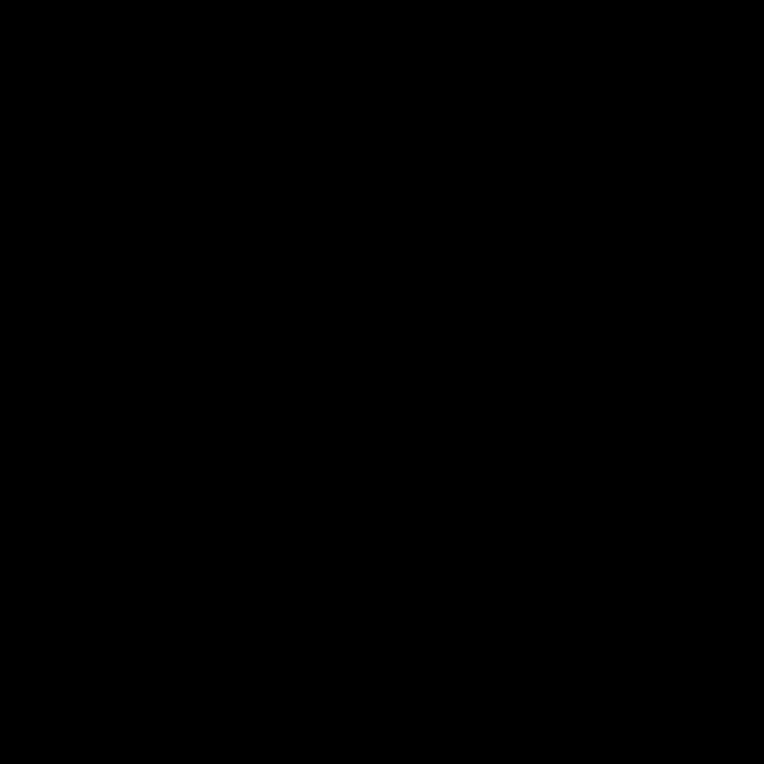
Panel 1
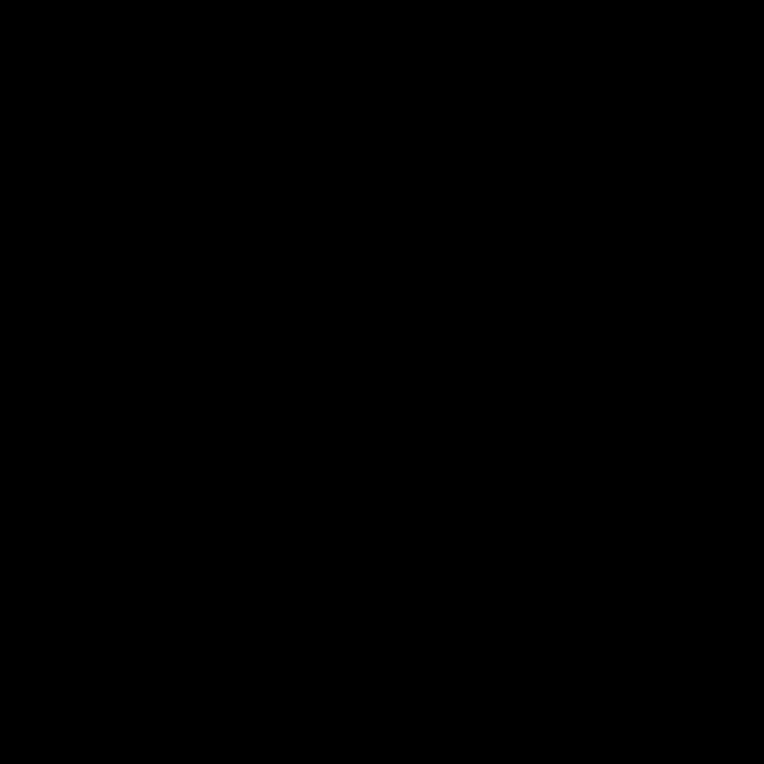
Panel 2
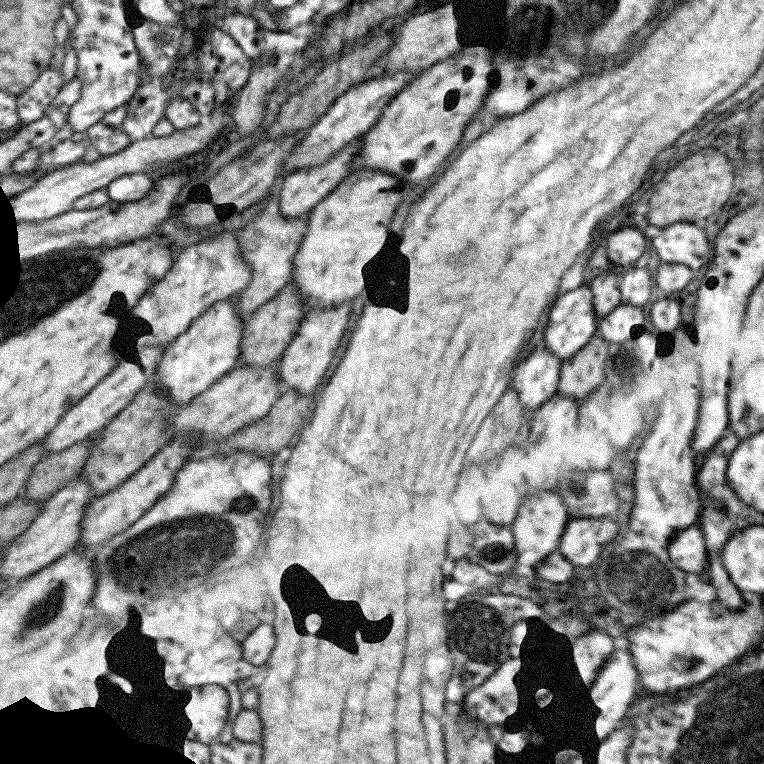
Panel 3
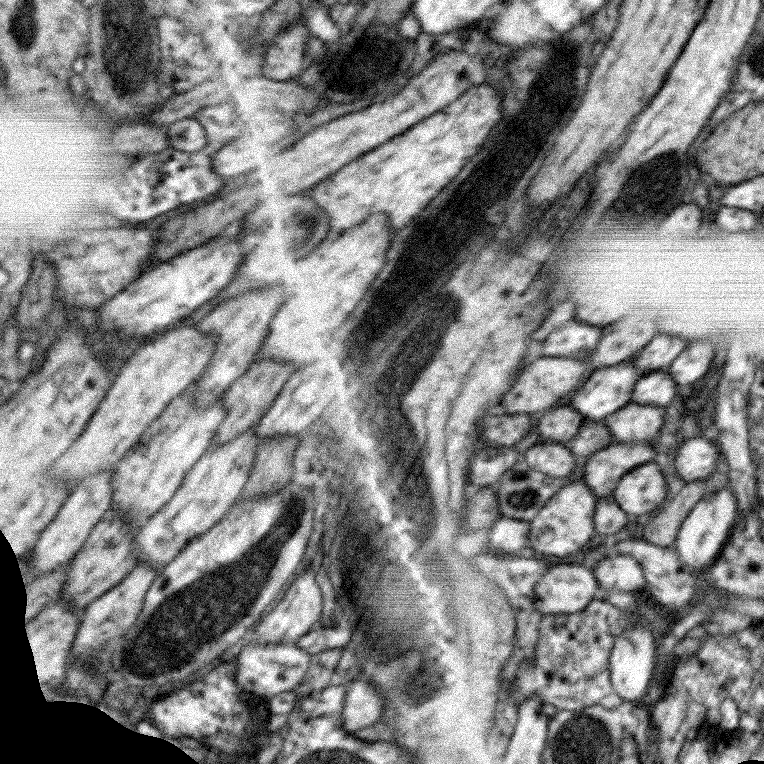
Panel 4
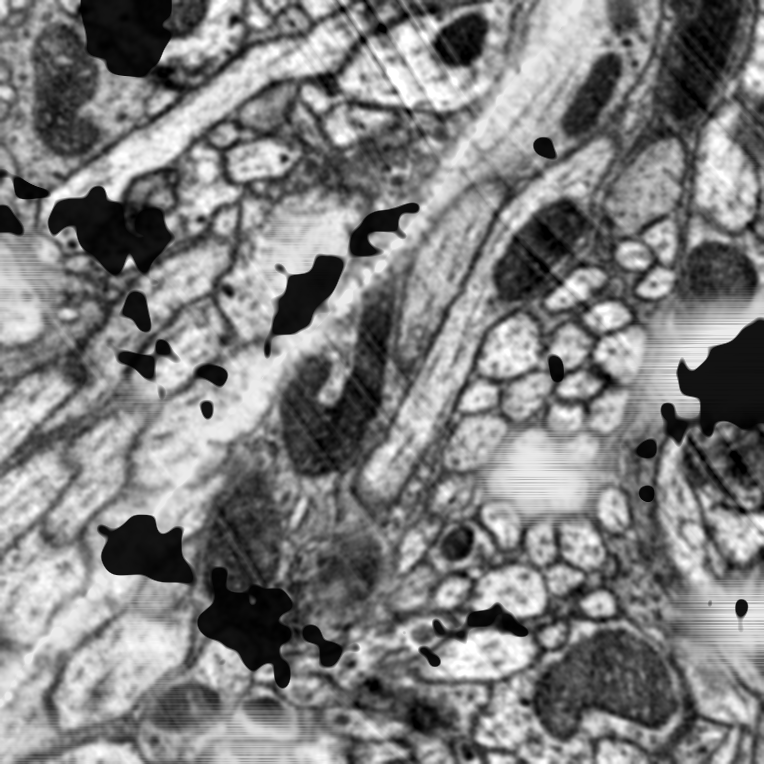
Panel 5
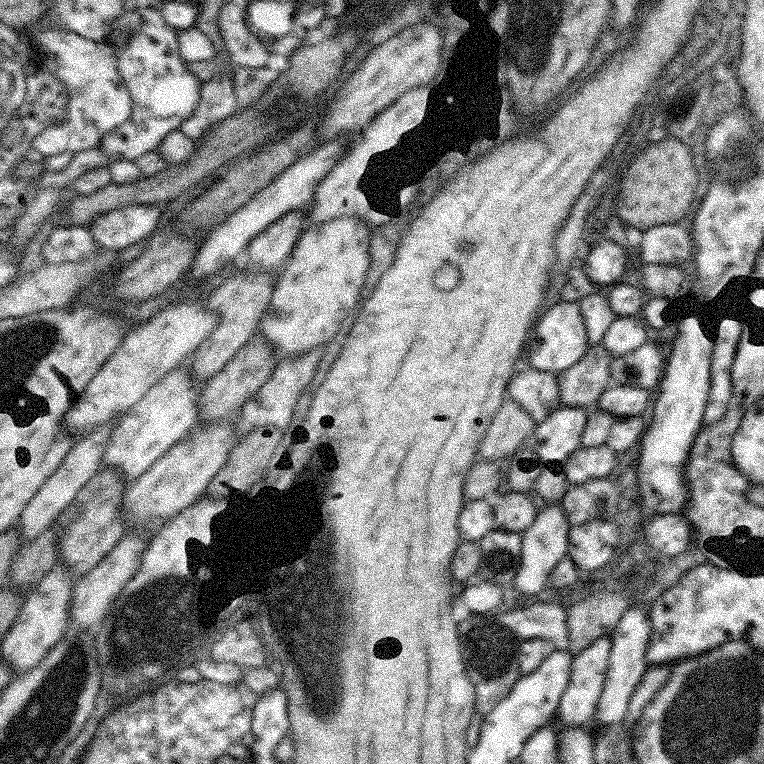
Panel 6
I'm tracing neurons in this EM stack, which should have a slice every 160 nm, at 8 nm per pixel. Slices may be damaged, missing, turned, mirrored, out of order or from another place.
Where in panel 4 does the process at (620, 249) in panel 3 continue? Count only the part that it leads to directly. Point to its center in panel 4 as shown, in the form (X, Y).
(678, 227)

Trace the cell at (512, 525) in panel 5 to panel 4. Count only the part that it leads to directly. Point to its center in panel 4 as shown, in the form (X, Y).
(550, 457)

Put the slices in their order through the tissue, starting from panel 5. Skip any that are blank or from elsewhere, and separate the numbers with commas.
5, 4, 6, 3

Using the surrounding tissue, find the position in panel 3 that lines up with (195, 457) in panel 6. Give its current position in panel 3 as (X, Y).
(207, 427)

